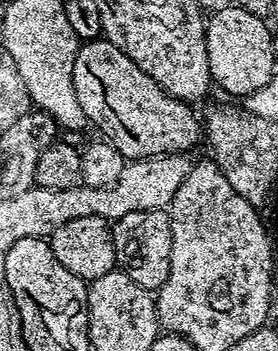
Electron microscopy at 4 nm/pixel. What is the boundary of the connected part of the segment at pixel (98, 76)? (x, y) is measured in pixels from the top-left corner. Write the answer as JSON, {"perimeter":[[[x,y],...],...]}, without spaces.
{"perimeter":[[[85,40],[77,47],[72,63],[74,94],[78,94],[78,106],[86,114],[89,125],[97,128],[99,135],[124,155],[125,161],[149,160],[151,156],[170,156],[191,153],[191,148],[202,140],[202,124],[183,100],[175,100],[169,92],[159,88],[154,80],[138,67],[133,60],[126,58],[118,46],[109,40]]]}

